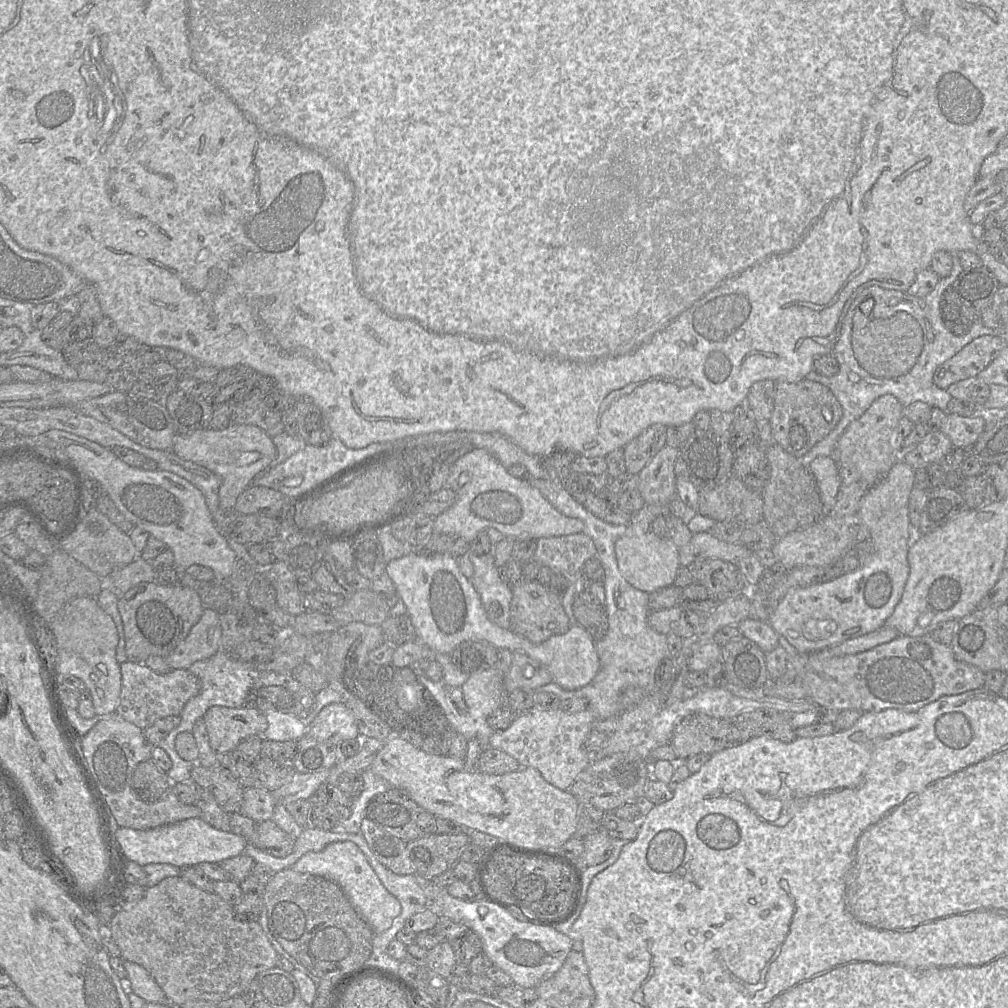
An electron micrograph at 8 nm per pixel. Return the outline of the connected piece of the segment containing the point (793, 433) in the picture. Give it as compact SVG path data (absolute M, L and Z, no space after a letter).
M808 379L798 382L775 381L774 408L770 418L775 443L796 458L802 458L839 423L842 406L825 385Z

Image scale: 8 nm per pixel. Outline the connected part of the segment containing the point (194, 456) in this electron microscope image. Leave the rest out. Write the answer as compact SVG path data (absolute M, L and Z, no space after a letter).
M236 423L223 430L207 428L189 434L176 434L171 450L180 458L203 466L221 477L219 508L223 513L235 513L239 495L255 477L274 464L276 456L272 437L256 426Z

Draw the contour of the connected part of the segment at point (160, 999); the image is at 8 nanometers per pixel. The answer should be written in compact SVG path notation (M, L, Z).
M124 960L127 977L132 985L132 992L141 997L146 1003L167 1003L167 998L162 988L153 976L141 965Z

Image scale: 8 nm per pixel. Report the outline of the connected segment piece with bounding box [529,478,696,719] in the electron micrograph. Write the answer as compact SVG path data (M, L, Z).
M532 478L529 483L537 488L559 512L567 517L583 521L584 528L582 532L593 540L597 550L597 557L604 569L603 587L605 589L605 607L609 621L607 634L602 640L595 642L595 648L600 660L600 669L592 681L575 690L564 689L552 681L535 691L549 692L560 699L584 698L587 700L587 708L593 713L595 719L618 716L623 712L619 702L619 695L625 688L638 686L647 693L656 691L655 672L663 659L668 657L668 646L667 635L655 631L648 623L650 613L649 593L634 588L621 576L615 556L615 542L627 531L627 528L632 529L632 534L645 534L650 530L650 524L657 516L672 514L687 524L696 515L696 511L689 508L681 500L675 499L669 507L646 504L637 512L629 512L632 513L629 525L613 525L602 521L577 502L563 488L562 481Z

